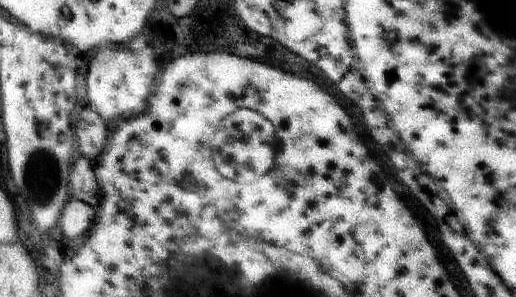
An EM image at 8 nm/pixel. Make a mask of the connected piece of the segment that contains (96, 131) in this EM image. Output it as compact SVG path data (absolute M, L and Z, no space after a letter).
M84 108L80 112L78 122L76 122L76 132L74 134L76 134L76 140L78 140L84 156L86 158L96 158L100 154L100 150L104 148L108 130L106 130L102 118L96 112Z

